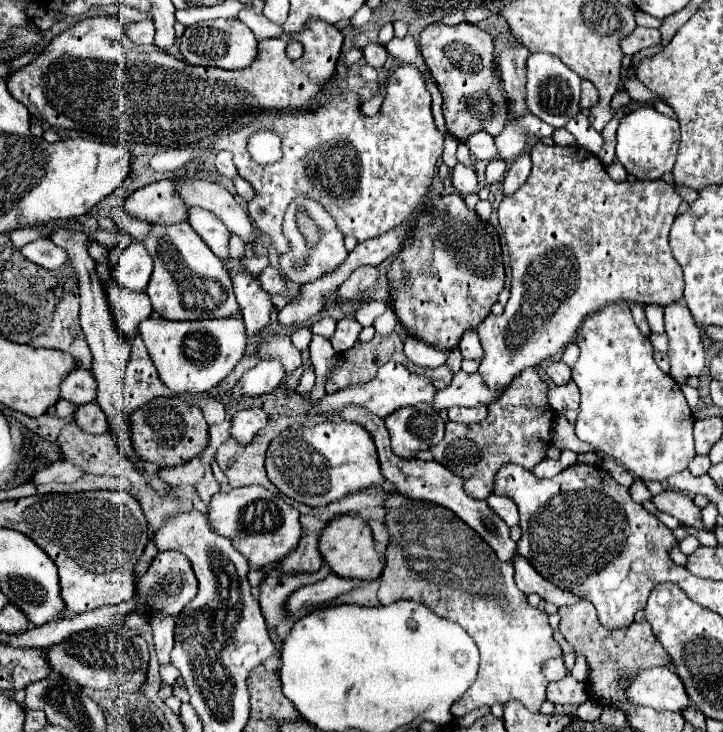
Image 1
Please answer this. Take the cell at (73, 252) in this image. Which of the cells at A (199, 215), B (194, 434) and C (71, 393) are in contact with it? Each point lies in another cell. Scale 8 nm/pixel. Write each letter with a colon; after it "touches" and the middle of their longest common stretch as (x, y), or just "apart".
A: apart
B: touches (136, 452)
C: touches (96, 383)

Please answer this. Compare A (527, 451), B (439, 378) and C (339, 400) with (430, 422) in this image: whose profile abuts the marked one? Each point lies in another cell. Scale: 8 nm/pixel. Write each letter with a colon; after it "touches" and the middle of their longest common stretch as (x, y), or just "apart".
A: touches (441, 439)
B: apart
C: touches (405, 407)

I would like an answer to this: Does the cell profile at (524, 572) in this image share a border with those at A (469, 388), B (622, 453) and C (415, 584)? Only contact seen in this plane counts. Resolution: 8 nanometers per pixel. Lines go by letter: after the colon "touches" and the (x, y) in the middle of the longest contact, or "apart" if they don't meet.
A: apart
B: apart
C: touches (515, 581)

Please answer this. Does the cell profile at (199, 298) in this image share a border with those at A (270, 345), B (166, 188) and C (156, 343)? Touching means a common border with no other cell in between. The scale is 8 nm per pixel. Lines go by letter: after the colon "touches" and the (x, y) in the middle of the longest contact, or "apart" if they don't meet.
A: apart
B: touches (168, 225)
C: touches (191, 319)

